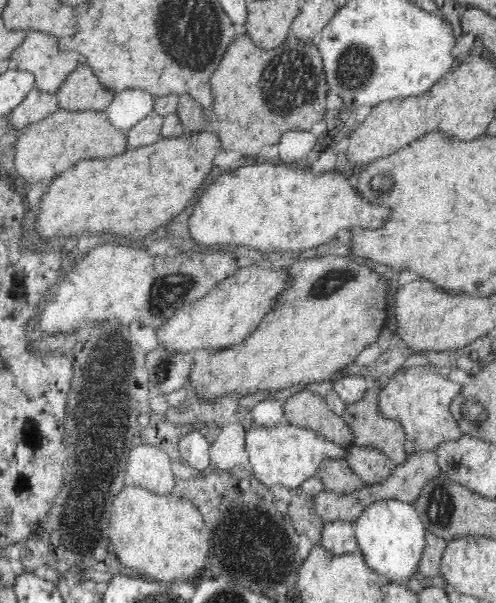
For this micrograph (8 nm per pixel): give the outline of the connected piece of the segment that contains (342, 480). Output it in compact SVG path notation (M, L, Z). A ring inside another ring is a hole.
M326 455L319 462L317 474L322 478L327 490L338 493L352 492L363 485L348 461L340 455Z

